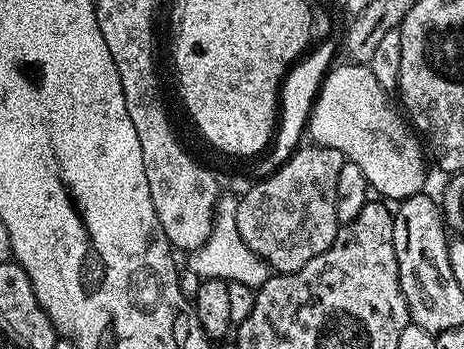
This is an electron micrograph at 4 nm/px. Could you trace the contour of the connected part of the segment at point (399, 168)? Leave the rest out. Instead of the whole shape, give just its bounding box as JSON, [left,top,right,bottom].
[306,64,428,203]

